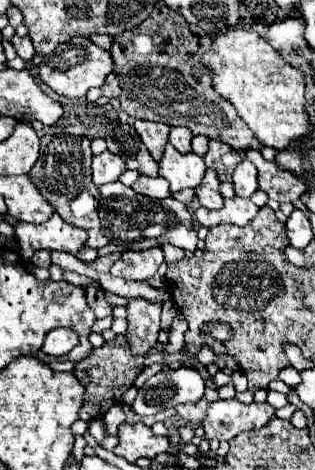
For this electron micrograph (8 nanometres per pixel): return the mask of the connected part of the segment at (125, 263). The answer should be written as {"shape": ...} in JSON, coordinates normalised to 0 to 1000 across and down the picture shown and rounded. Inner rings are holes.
{"shape":[[[508,526],[457,530],[457,534],[394,534],[394,543],[356,564],[349,581],[419,594],[419,598],[463,598],[489,589],[502,568],[521,560],[521,534]]]}

